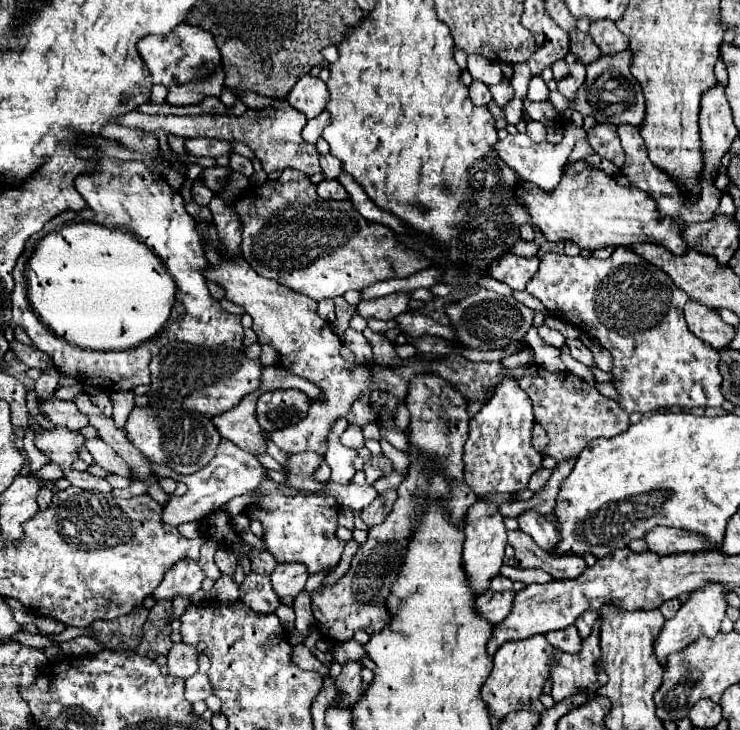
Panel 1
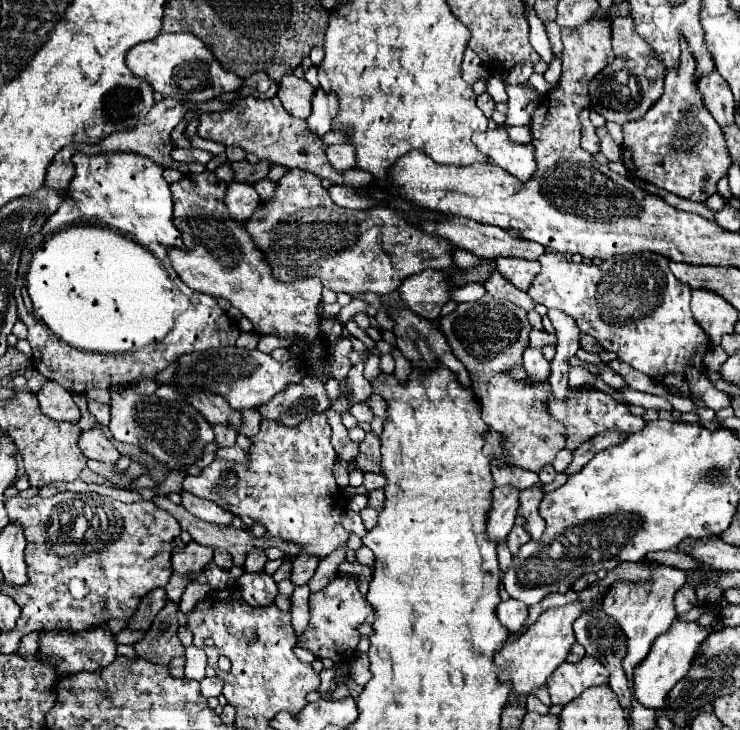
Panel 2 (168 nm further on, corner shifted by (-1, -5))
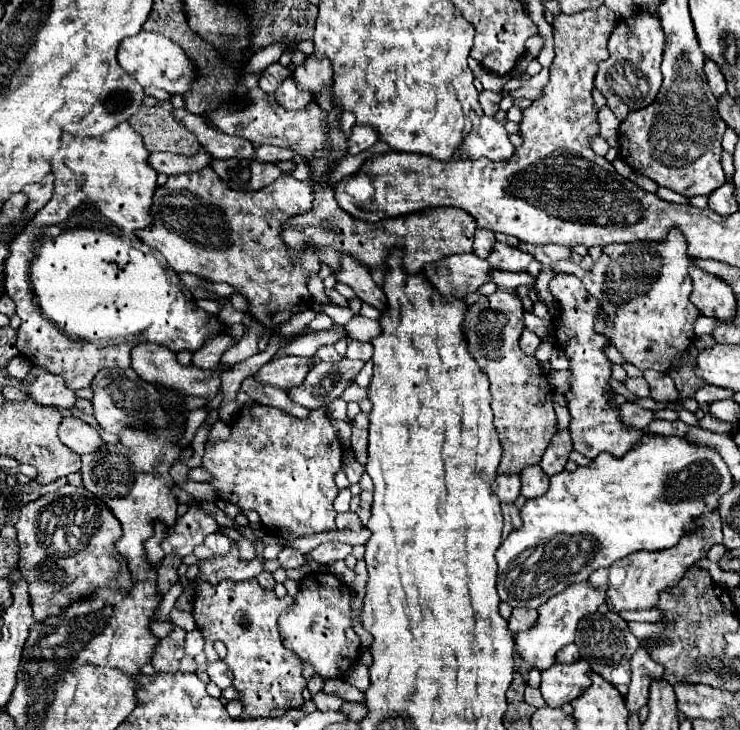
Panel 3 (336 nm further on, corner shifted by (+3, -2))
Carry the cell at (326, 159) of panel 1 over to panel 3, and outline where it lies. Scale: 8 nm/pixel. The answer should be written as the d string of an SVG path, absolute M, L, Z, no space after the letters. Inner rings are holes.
M352 126L352 134L348 138L348 152L350 154L360 154L368 148L372 148L378 142L378 132L372 126Z

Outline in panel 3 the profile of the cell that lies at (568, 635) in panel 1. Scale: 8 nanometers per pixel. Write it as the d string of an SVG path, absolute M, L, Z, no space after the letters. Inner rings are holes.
M568 644L556 654L556 662L560 662L560 664L572 664L572 662L578 662L578 660L580 660L580 654L578 654L576 644Z

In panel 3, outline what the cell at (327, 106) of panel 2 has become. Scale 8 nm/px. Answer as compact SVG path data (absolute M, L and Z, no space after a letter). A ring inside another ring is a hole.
M314 54L306 56L304 64L294 68L294 80L300 84L300 88L308 88L308 92L316 94L316 88L320 84L332 82L332 64L328 58L316 58Z

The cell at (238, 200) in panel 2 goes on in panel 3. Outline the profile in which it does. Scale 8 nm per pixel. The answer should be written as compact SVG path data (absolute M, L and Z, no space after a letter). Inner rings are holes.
M254 160L250 166L250 174L252 174L250 176L250 188L260 190L260 188L272 184L282 174L282 170L276 164L266 164L266 162Z

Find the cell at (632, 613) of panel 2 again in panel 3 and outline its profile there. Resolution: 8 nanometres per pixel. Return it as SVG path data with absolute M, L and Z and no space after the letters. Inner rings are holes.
M718 512L702 514L694 520L694 530L684 534L680 542L674 548L660 550L660 552L634 552L632 556L626 556L624 560L618 560L608 568L608 596L606 604L612 612L622 610L644 610L644 608L656 608L658 594L666 590L668 586L678 584L678 580L684 576L686 568L694 562L706 558L708 550L714 544L722 544L722 522Z

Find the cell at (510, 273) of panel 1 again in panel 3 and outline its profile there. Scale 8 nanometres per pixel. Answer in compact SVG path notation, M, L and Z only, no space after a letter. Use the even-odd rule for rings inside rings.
M496 242L492 252L490 252L490 256L488 256L488 262L496 270L508 270L508 272L522 272L522 270L526 270L530 260L532 260L532 254L522 252L520 248L508 246L508 244L502 244L502 242Z

